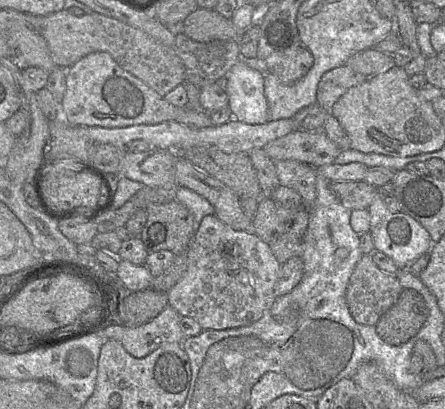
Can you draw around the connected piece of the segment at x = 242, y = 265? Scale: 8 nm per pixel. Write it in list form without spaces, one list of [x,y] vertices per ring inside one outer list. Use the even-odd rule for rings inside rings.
[[[215,214],[205,216],[197,230],[187,254],[187,268],[182,278],[168,291],[168,306],[181,317],[193,318],[202,330],[227,330],[249,326],[258,321],[276,300],[276,284],[280,264],[270,247],[254,232],[236,231],[220,221]],[[234,242],[240,247],[240,254],[232,257],[224,252],[224,245]]]

